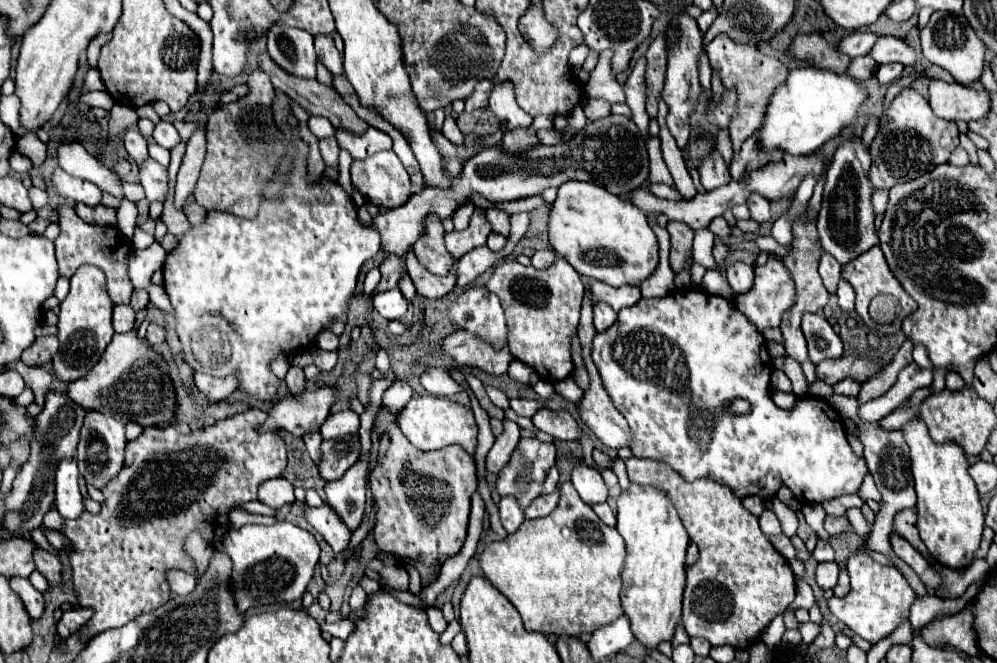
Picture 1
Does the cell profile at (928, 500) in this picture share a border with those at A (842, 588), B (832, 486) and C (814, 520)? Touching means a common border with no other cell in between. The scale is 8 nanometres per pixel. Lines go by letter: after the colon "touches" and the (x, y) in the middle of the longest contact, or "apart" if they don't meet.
A: apart
B: apart
C: apart

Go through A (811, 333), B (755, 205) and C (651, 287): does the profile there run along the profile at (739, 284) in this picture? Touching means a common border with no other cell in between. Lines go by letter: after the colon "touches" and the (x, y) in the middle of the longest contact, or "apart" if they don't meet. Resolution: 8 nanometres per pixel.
A: apart
B: apart
C: apart

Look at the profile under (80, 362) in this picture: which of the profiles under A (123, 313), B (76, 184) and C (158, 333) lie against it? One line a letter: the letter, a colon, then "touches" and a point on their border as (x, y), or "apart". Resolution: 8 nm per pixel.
A: touches (111, 320)
B: apart
C: apart

